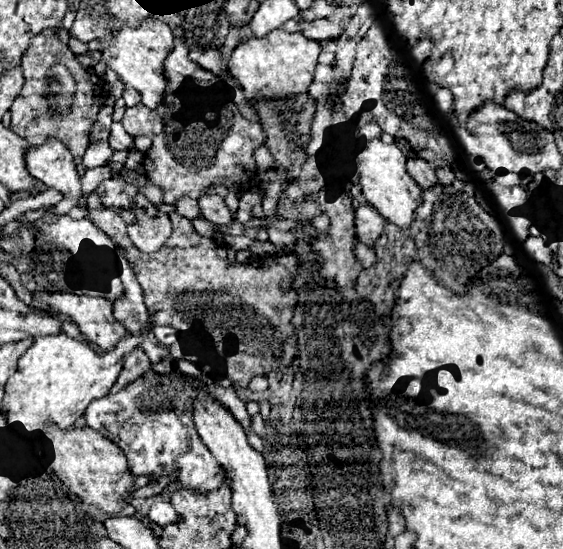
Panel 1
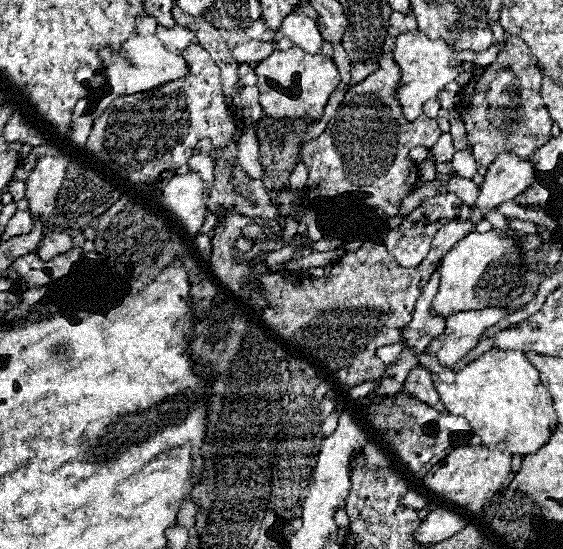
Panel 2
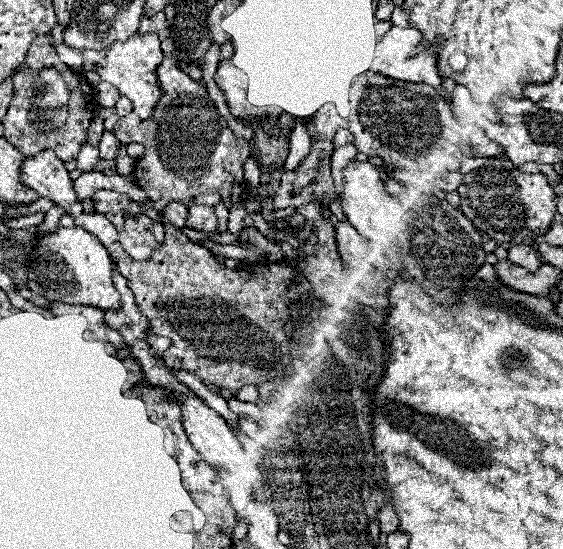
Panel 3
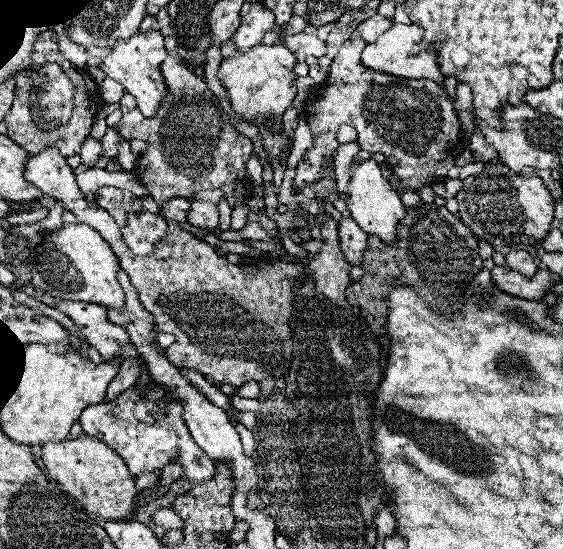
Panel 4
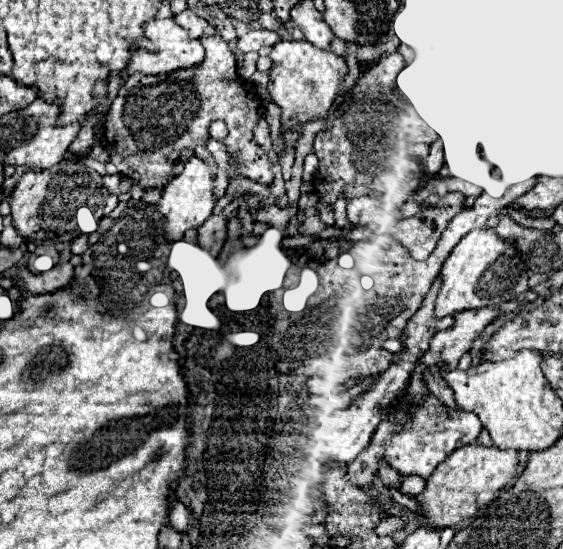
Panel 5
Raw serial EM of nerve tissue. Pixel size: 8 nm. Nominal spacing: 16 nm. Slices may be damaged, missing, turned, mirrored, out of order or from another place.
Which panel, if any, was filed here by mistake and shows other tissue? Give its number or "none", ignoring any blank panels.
none

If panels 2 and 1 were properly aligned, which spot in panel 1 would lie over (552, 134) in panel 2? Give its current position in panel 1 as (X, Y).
(9, 125)

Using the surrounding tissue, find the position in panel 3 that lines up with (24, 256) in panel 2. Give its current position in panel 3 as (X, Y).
(553, 266)

